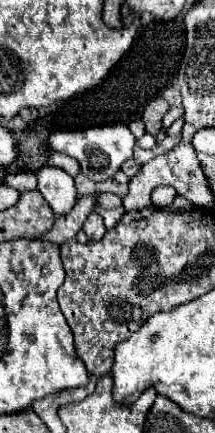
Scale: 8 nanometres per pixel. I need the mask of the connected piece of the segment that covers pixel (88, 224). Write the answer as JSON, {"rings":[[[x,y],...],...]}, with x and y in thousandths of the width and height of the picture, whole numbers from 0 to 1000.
{"rings":[[[414,494],[414,503],[405,503],[395,517],[386,517],[386,531],[395,531],[395,540],[414,545],[423,559],[470,554],[479,540],[488,540],[488,522],[479,522],[470,499],[451,499],[451,494]]]}

